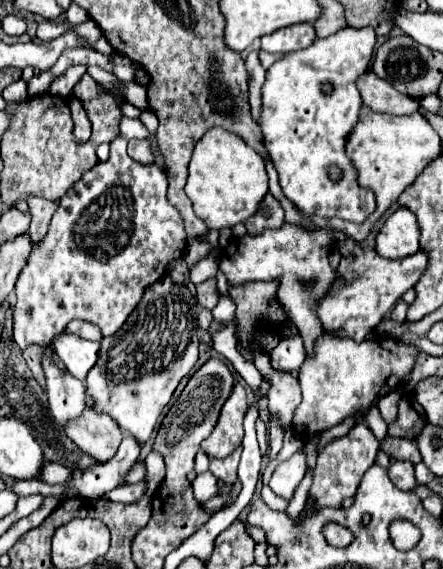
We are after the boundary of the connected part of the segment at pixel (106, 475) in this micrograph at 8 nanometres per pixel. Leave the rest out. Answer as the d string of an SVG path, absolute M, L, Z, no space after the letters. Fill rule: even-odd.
M123 436L117 454L107 464L97 464L85 472L73 472L71 486L85 498L101 498L107 490L125 486L125 476L139 458L139 444L131 436Z

